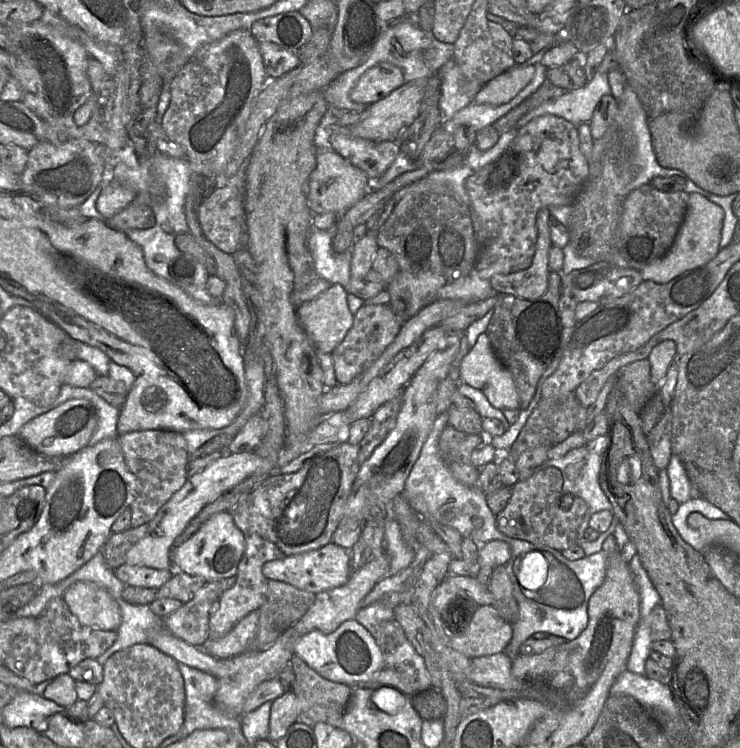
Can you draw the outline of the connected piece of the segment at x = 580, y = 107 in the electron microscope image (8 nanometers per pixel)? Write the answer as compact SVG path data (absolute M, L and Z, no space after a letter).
M597 69L593 79L577 90L566 90L561 96L546 101L529 111L517 122L522 128L532 119L543 115L561 117L574 126L590 123L594 110L604 95L612 94L607 73Z

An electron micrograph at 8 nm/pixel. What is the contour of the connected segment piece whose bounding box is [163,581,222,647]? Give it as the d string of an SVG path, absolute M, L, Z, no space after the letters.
M218 581L208 582L190 601L163 618L165 629L188 644L202 647L209 639L209 618L221 594Z

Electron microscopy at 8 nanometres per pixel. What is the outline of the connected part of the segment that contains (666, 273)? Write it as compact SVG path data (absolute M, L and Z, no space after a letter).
M690 193L684 221L668 252L660 259L640 269L645 281L668 283L680 274L701 267L713 259L720 250L723 209L698 193Z

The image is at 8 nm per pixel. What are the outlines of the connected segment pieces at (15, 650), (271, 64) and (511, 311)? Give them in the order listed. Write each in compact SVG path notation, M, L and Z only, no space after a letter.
M62 597L51 599L37 617L34 634L17 635L3 665L34 685L66 674L71 668L87 658L96 659L117 639L117 631L94 629L82 625L70 612Z
M260 42L258 48L269 78L278 79L300 66L297 52L287 50L271 42Z
M550 271L547 292L536 300L513 294L498 294L486 333L494 354L511 374L520 400L520 409L529 406L540 378L548 378L559 366L566 346L559 312L561 273Z

